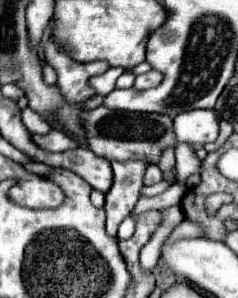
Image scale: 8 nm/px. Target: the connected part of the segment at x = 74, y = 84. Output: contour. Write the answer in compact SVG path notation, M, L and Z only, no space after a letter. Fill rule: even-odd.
M52 39L44 45L44 57L50 67L54 67L58 75L58 87L66 101L78 103L94 95L94 89L88 85L88 79L94 75L100 75L108 69L108 63L104 61L90 61L90 63L76 63L70 59Z

